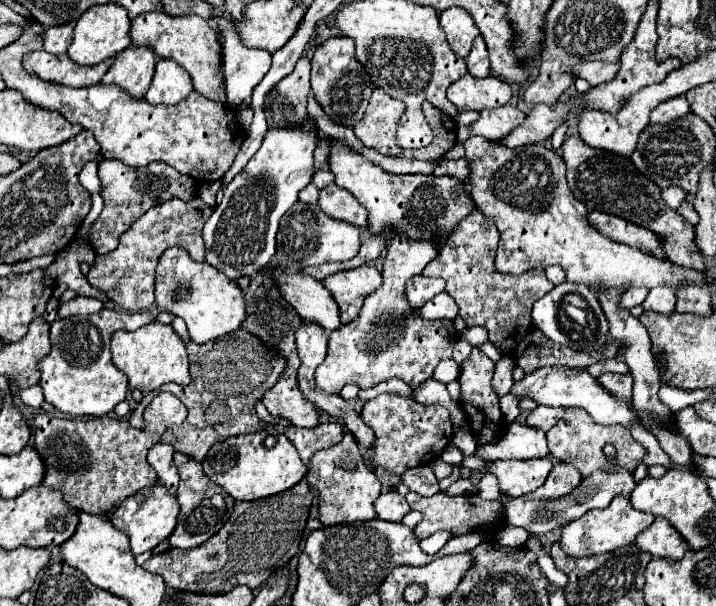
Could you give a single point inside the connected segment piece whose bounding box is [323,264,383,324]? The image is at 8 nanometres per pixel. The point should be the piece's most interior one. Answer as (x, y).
(349, 288)

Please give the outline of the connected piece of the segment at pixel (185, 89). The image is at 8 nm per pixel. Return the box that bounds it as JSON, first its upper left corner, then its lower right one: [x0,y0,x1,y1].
[145,58,193,106]

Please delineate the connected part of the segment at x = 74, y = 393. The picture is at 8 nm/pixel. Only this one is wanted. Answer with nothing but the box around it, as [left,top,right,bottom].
[39,308,155,418]

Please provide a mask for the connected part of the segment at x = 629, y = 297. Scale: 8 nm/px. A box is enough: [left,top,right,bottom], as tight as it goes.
[621,288,649,308]

